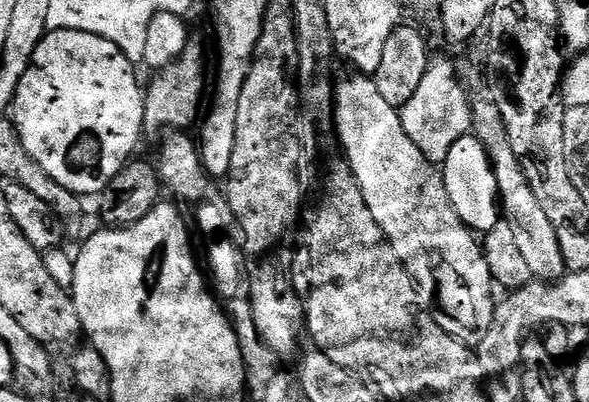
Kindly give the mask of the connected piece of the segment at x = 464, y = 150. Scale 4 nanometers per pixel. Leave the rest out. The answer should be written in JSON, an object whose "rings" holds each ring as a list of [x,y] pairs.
{"rings":[[[467,135],[452,143],[452,151],[448,151],[446,160],[440,169],[448,199],[452,199],[452,207],[466,228],[478,235],[490,233],[500,221],[500,198],[496,187],[496,175],[490,160],[477,137]]]}

